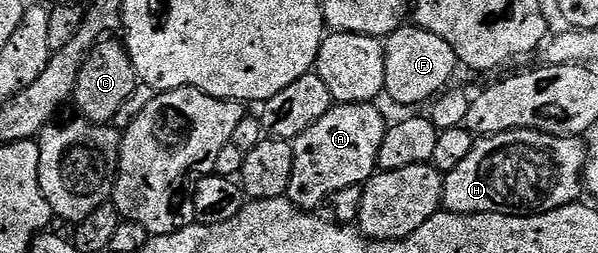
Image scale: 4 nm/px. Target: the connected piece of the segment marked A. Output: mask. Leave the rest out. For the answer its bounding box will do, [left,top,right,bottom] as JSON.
[287,103,390,210]

